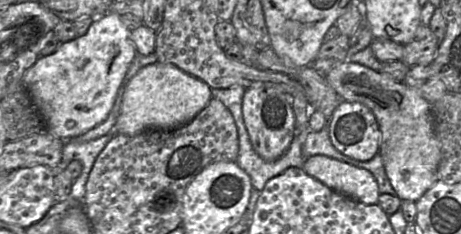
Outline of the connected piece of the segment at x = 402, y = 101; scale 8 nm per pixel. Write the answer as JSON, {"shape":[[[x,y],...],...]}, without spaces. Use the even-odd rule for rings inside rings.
{"shape":[[[344,61],[335,66],[325,78],[342,101],[359,102],[373,112],[381,132],[379,153],[382,156],[386,174],[396,195],[401,200],[418,201],[438,181],[441,151],[440,142],[434,129],[432,104],[403,82],[397,82],[387,74],[349,61]]]}

